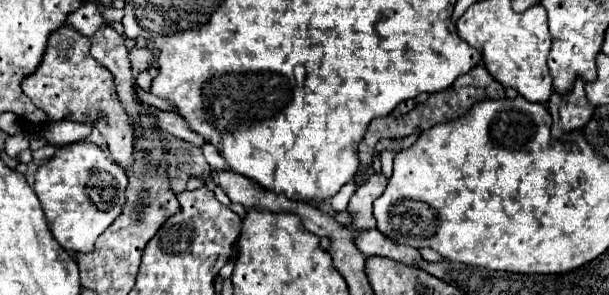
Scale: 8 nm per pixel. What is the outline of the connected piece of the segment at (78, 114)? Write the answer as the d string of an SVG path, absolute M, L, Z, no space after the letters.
M62 26L60 30L52 32L40 70L36 70L36 74L28 76L22 82L22 90L34 106L44 110L44 114L52 122L74 120L88 122L98 128L108 142L112 160L118 162L122 168L132 166L134 130L128 112L118 100L112 72L108 72L108 68L100 66L100 62L90 56L90 38L82 36L70 26Z

